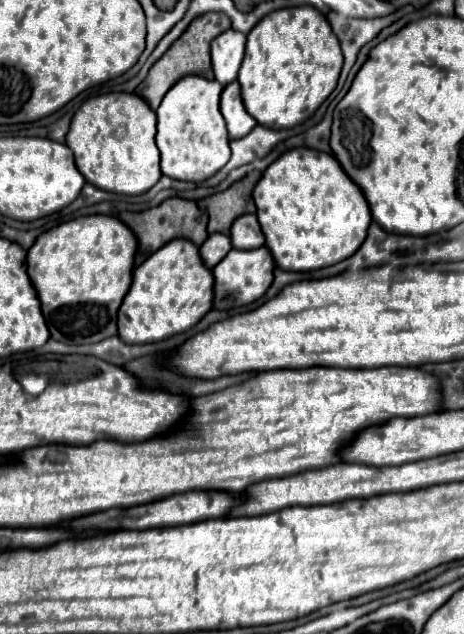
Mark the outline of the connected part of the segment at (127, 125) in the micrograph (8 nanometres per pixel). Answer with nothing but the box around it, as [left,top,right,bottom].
[67,92,161,194]

